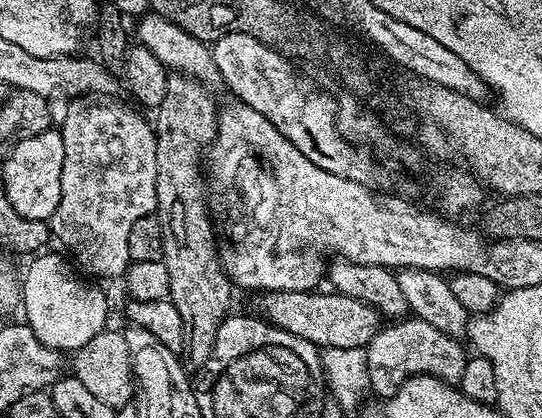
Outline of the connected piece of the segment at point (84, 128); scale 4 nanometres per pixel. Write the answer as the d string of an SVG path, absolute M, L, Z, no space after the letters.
M82 98L70 102L66 120L60 128L63 138L63 166L61 175L61 197L58 209L55 210L50 221L51 235L58 240L74 256L73 261L87 274L100 278L121 277L127 271L131 260L129 258L129 234L130 229L138 219L153 215L157 206L157 190L155 179L157 178L157 144L155 129L134 111L112 103L112 100L85 100Z

